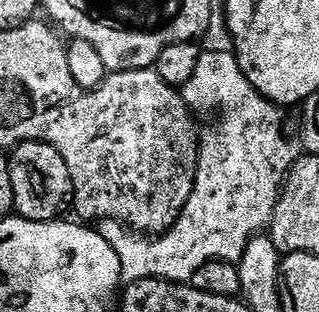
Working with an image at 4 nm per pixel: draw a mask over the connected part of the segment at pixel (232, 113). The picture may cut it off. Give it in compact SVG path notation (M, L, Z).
M201 51L200 58L198 60L198 67L194 70L194 75L190 78L190 81L186 82L183 88L181 88L180 93L183 100L187 102L189 111L195 115L199 116L200 114L202 116L214 116L219 112L220 108L224 111L224 113L221 114L219 122L214 122L208 125L205 130L203 128L203 130L199 133L198 143L200 146L200 152L199 165L196 167L196 185L190 194L188 204L182 210L182 214L178 217L175 224L173 224L167 232L163 233L162 238L157 239L160 240L157 244L151 244L151 242L148 241L151 239L148 238L136 238L140 240L130 241L128 249L123 249L123 251L120 252L120 263L125 273L132 272L135 268L144 268L143 275L153 280L188 282L191 281L192 275L195 272L202 270L202 266L213 264L216 260L226 260L229 262L240 261L244 256L245 250L247 250L248 240L257 234L263 233L265 229L271 225L272 215L275 214L276 205L280 201L281 191L288 179L288 173L296 167L298 153L296 153L297 145L295 143L292 145L291 142L288 141L287 134L282 132L279 118L272 116L272 111L274 111L275 108L278 108L277 103L275 101L265 99L260 92L255 91L253 84L249 82L248 76L241 70L239 57L236 56L233 51Z

